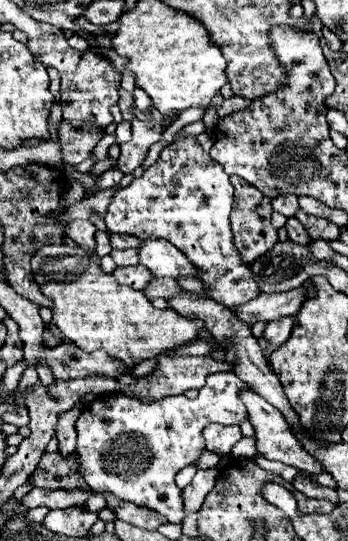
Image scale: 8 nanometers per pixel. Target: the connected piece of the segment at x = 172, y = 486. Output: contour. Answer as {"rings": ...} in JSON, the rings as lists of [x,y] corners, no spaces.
{"rings":[[[222,371],[208,375],[206,385],[192,401],[184,395],[144,401],[124,393],[94,399],[82,409],[76,421],[76,451],[88,487],[96,493],[108,491],[124,501],[148,507],[170,523],[182,523],[186,511],[182,489],[174,483],[174,477],[182,467],[196,463],[204,451],[202,429],[206,425],[238,425],[242,419],[248,419],[246,407],[238,399],[238,391],[244,387],[248,385],[244,385],[232,371]]]}

